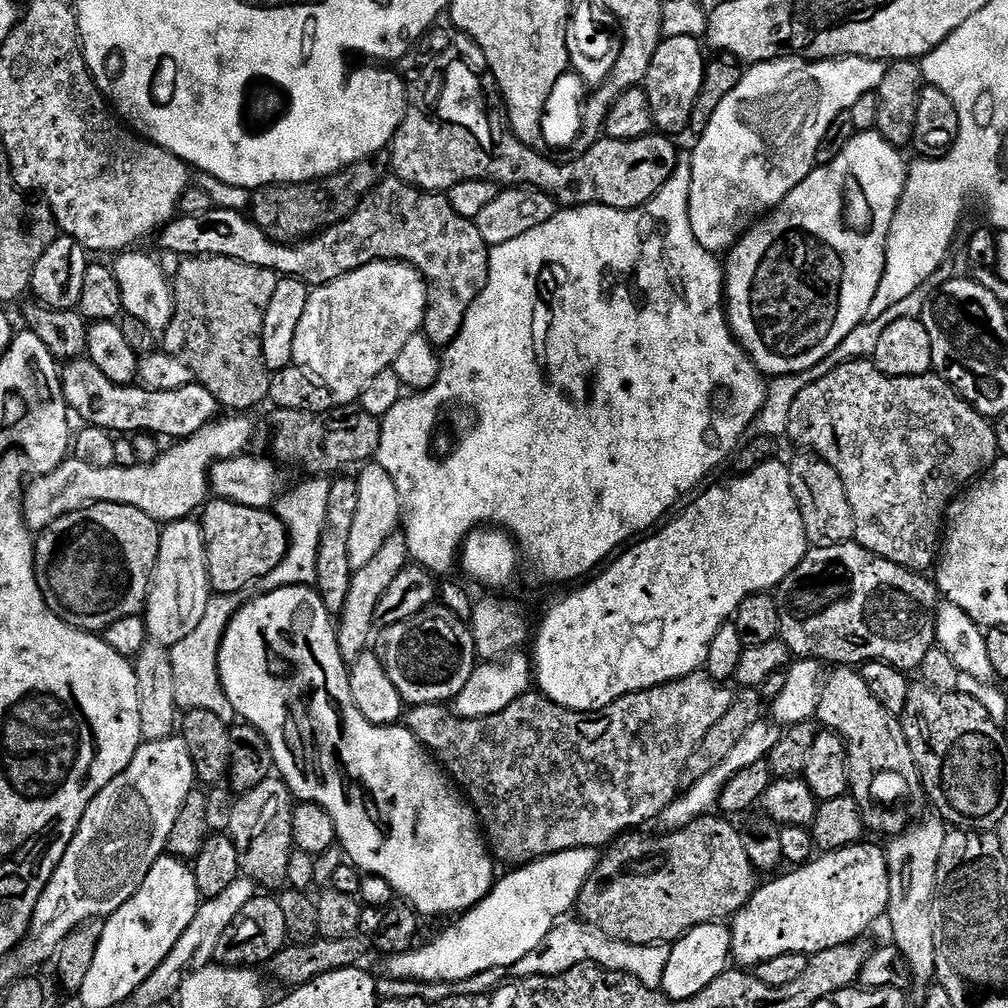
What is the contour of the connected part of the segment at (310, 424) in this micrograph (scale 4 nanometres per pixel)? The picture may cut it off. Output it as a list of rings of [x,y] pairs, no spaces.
[[[336,406],[331,412],[280,410],[275,414],[277,415],[276,437],[272,440],[272,448],[276,451],[275,459],[284,466],[293,464],[296,468],[305,468],[310,472],[308,474],[336,474],[347,469],[344,468],[347,464],[359,465],[361,462],[371,461],[380,445],[380,420],[366,414],[359,406]]]

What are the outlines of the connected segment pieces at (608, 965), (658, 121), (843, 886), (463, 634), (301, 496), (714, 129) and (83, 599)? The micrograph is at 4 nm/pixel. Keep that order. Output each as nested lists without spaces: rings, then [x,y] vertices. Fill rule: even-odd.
[[[571,920],[552,928],[550,934],[530,954],[515,963],[510,970],[517,979],[527,976],[557,976],[578,964],[591,963],[614,972],[624,972],[643,982],[648,988],[659,989],[664,983],[666,964],[669,962],[669,945],[647,945],[615,940],[606,933],[588,924],[576,924]]]
[[[690,38],[661,39],[658,50],[650,62],[650,70],[642,85],[644,93],[650,98],[652,123],[661,133],[688,132],[692,123],[692,111],[704,81],[706,55],[700,49],[701,41]]]
[[[861,842],[858,844],[851,844],[850,846],[846,846],[842,850],[834,850],[833,852],[825,852],[823,854],[817,855],[815,857],[815,859],[813,859],[809,863],[801,864],[799,866],[793,867],[791,870],[788,870],[788,873],[786,873],[785,876],[777,875],[775,878],[772,878],[772,879],[777,878],[777,880],[772,880],[769,882],[769,884],[761,883],[759,885],[759,887],[757,887],[756,893],[754,893],[754,895],[752,895],[752,897],[750,898],[750,902],[746,902],[746,906],[743,908],[743,910],[741,912],[736,913],[735,916],[731,917],[731,920],[730,920],[730,927],[732,930],[732,955],[731,955],[731,959],[733,961],[735,961],[735,963],[737,960],[737,962],[740,963],[737,965],[739,965],[739,967],[741,969],[752,970],[752,969],[755,969],[756,965],[759,964],[760,961],[769,960],[770,958],[779,958],[779,956],[781,956],[782,954],[786,954],[787,952],[802,952],[805,954],[811,954],[813,952],[821,952],[822,950],[830,950],[834,946],[842,946],[843,944],[853,944],[853,942],[855,942],[855,940],[867,937],[869,935],[867,933],[868,927],[870,927],[871,924],[874,923],[875,920],[879,918],[879,916],[881,919],[881,917],[883,917],[885,915],[885,913],[887,913],[888,903],[890,902],[890,870],[888,869],[887,851],[885,851],[885,849],[883,847],[881,847],[881,845],[879,848],[879,846],[876,844],[868,844],[868,843],[869,842]]]
[[[443,606],[428,607],[418,616],[385,627],[382,633],[386,674],[390,674],[390,682],[398,686],[398,694],[408,706],[454,701],[478,663],[469,625]]]
[[[310,478],[292,493],[285,493],[274,506],[276,517],[283,522],[288,531],[288,550],[286,558],[262,578],[258,578],[254,588],[257,593],[273,592],[279,588],[306,588],[315,585],[318,574],[319,543],[322,530],[326,525],[327,506],[329,505],[332,480],[328,478]]]
[[[841,56],[835,60],[805,60],[803,58],[781,58],[779,60],[765,60],[762,64],[753,64],[745,71],[744,77],[738,82],[738,86],[734,86],[734,90],[730,90],[730,94],[726,94],[726,98],[722,98],[722,102],[718,106],[718,110],[714,110],[714,118],[710,118],[710,126],[706,126],[706,130],[699,133],[696,149],[690,152],[692,157],[692,173],[690,174],[690,230],[694,230],[694,238],[698,238],[698,242],[708,252],[717,254],[727,253],[734,245],[736,245],[740,237],[756,223],[758,218],[763,218],[776,208],[786,198],[786,194],[790,194],[790,190],[794,190],[794,186],[798,186],[807,176],[812,173],[813,168],[817,167],[816,151],[818,150],[818,142],[822,142],[822,138],[826,138],[826,130],[830,130],[830,126],[834,122],[834,118],[838,118],[844,112],[850,112],[852,107],[864,94],[875,92],[879,88],[882,78],[884,77],[885,65],[879,60],[867,60],[866,58],[858,58],[857,56]],[[802,88],[810,88],[810,92],[816,92],[816,112],[818,118],[810,118],[804,124],[786,124],[784,118],[780,120],[780,124],[774,124],[774,116],[780,114],[782,116],[782,102],[780,98],[768,98],[772,94],[778,92],[802,92]],[[798,130],[796,138],[790,138],[790,132]]]
[[[92,504],[58,518],[45,532],[35,537],[36,577],[50,606],[67,624],[93,634],[103,633],[118,618],[138,616],[145,611],[148,587],[158,558],[161,525],[142,510],[125,504]]]

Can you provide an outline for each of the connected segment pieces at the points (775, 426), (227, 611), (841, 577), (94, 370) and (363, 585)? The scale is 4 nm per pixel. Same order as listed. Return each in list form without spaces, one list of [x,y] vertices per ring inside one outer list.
[[[952,258],[945,260],[942,266],[940,266],[918,290],[914,290],[914,293],[910,294],[909,297],[902,299],[897,305],[886,310],[886,313],[882,314],[881,318],[865,320],[858,327],[855,327],[854,330],[847,335],[847,338],[843,339],[838,347],[824,358],[822,362],[816,363],[814,367],[807,368],[806,371],[796,372],[794,375],[773,377],[769,383],[767,400],[763,404],[763,409],[758,414],[758,418],[747,428],[741,443],[747,446],[748,443],[758,438],[785,437],[789,428],[790,410],[793,409],[794,400],[797,398],[798,394],[800,394],[806,386],[813,385],[814,382],[818,382],[821,378],[826,378],[826,375],[836,370],[839,365],[848,364],[852,360],[869,359],[874,350],[878,348],[879,339],[882,338],[883,331],[885,331],[891,323],[900,321],[902,318],[906,317],[912,319],[921,317],[933,293],[944,286],[946,282],[957,279],[959,272],[958,266],[954,260],[955,259]]]
[[[241,593],[212,594],[208,597],[206,614],[198,621],[198,626],[182,642],[171,645],[172,661],[174,662],[174,694],[176,707],[180,710],[210,710],[210,714],[218,714],[226,722],[237,719],[230,698],[222,690],[220,681],[220,647],[222,638],[230,626],[232,617],[246,603]]]
[[[855,542],[831,544],[825,548],[809,547],[808,553],[802,558],[802,562],[798,562],[798,566],[780,583],[779,589],[775,593],[776,605],[780,607],[779,639],[783,640],[784,644],[792,651],[793,657],[801,660],[818,660],[825,665],[832,664],[831,666],[863,666],[869,660],[881,660],[896,668],[919,669],[922,658],[926,658],[928,651],[936,644],[936,612],[942,603],[942,597],[935,583],[929,577],[927,580],[924,576],[927,575],[911,568],[904,568],[902,565],[890,562],[881,556],[876,556]]]
[[[87,358],[67,361],[60,368],[60,385],[69,409],[75,415],[77,412],[85,425],[104,428],[111,434],[152,433],[157,438],[169,436],[169,441],[179,442],[209,427],[215,421],[212,419],[222,412],[206,386],[193,382],[178,390],[150,390],[135,383],[110,382],[110,378]]]
[[[393,534],[385,542],[382,550],[374,554],[371,562],[366,562],[366,566],[355,569],[352,573],[352,582],[349,594],[346,595],[346,602],[343,611],[338,614],[338,627],[336,637],[338,638],[338,650],[346,662],[358,659],[363,652],[369,651],[372,640],[372,631],[378,628],[375,611],[378,602],[382,601],[382,596],[386,594],[394,578],[410,564],[408,555],[408,541],[403,535]]]

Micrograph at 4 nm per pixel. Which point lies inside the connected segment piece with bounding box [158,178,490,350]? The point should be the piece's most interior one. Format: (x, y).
(397, 221)

